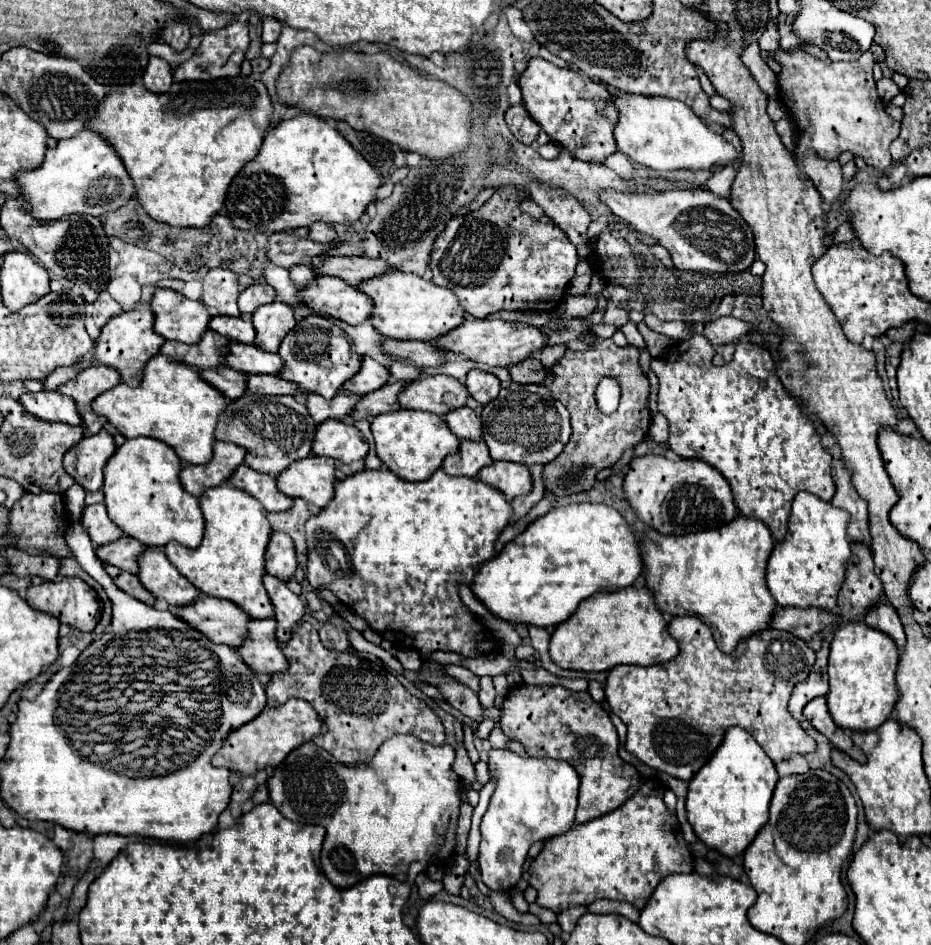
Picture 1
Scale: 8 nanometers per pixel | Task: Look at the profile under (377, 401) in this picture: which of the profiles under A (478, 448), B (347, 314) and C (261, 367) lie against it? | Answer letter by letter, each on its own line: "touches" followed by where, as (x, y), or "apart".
A: apart
B: apart
C: apart

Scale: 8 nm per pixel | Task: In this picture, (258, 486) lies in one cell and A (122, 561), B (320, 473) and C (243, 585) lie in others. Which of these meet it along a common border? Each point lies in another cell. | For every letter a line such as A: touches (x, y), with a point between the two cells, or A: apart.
A: apart
B: touches (281, 491)
C: touches (249, 495)

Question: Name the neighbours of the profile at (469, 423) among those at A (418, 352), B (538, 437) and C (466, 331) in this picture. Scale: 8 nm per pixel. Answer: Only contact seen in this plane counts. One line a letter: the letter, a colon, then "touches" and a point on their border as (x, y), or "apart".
A: apart
B: touches (481, 428)
C: apart

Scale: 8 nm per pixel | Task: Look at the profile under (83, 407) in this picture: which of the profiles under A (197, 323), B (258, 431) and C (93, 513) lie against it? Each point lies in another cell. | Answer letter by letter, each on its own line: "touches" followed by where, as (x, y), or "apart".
A: apart
B: apart
C: apart

